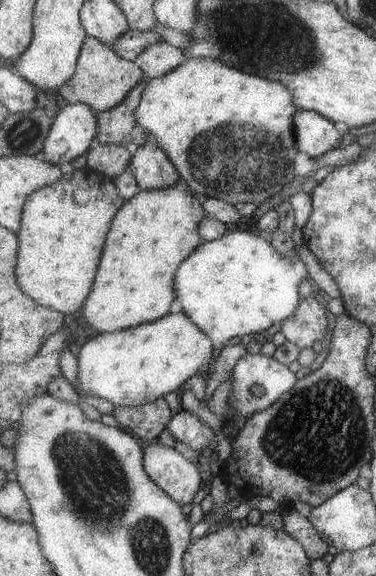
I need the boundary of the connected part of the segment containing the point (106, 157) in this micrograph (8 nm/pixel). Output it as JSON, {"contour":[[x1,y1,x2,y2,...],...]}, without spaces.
{"contour":[[97,142,88,152,86,167,114,180,129,169,132,161,126,145]]}

